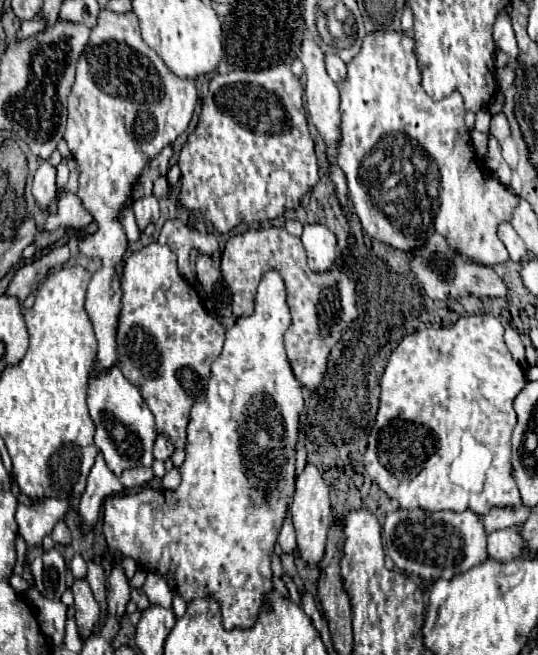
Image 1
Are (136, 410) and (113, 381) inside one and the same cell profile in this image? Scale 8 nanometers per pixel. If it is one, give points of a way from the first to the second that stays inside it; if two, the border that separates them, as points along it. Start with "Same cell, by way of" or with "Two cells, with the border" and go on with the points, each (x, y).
Same cell, by way of (114, 391)

